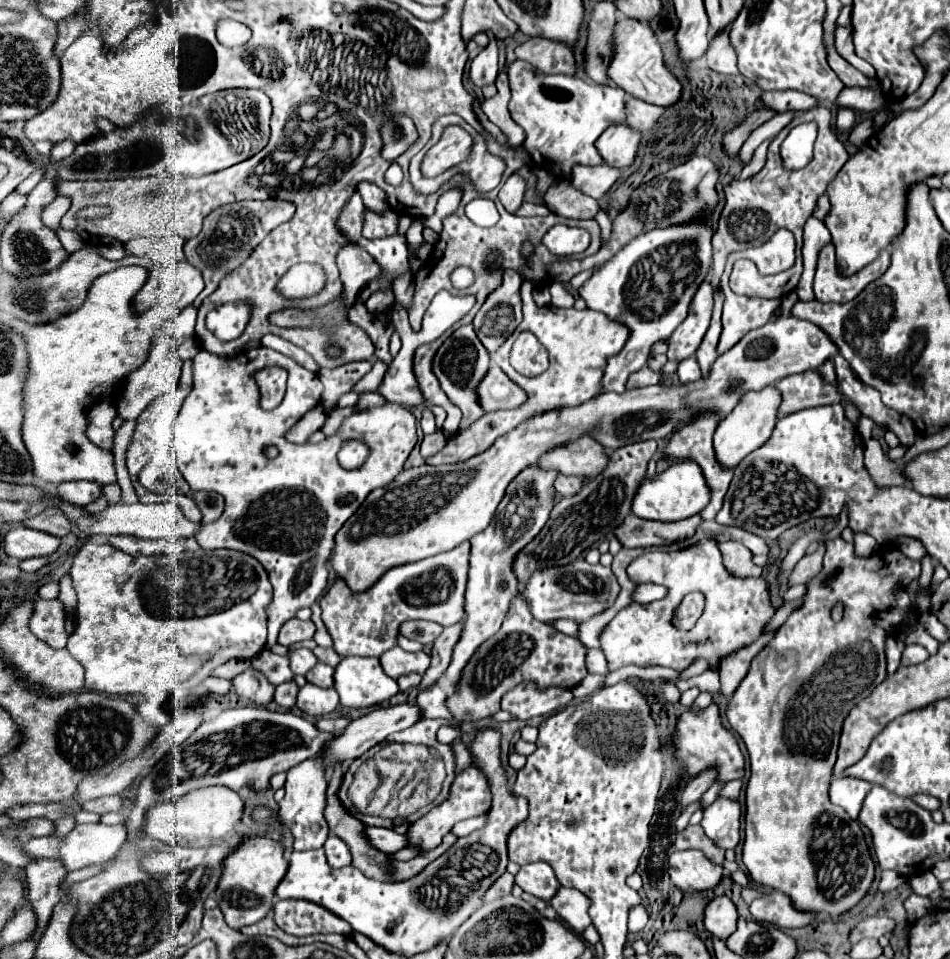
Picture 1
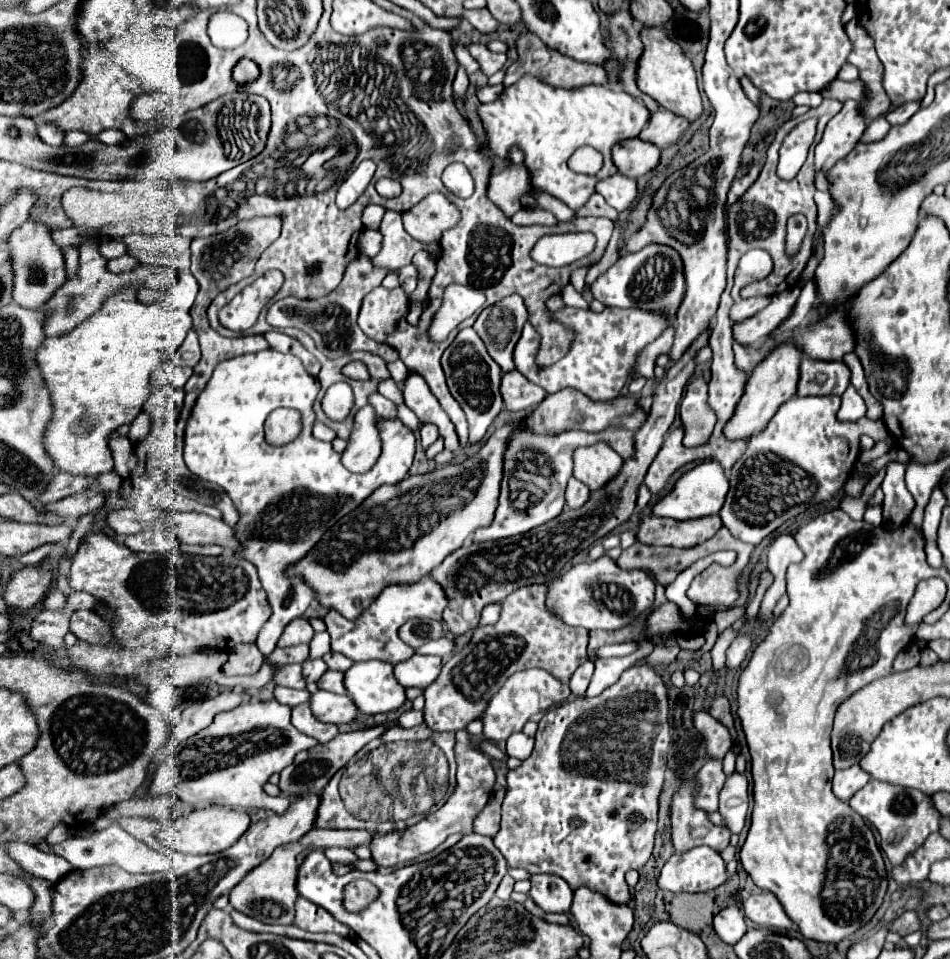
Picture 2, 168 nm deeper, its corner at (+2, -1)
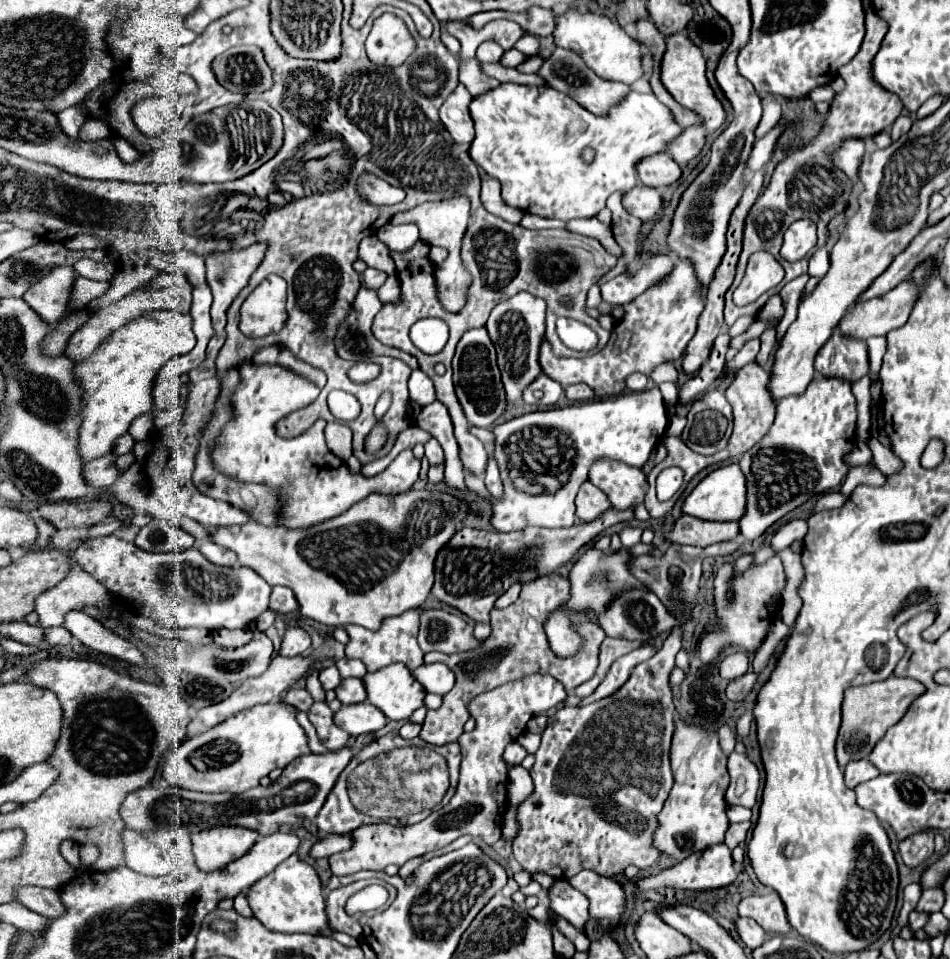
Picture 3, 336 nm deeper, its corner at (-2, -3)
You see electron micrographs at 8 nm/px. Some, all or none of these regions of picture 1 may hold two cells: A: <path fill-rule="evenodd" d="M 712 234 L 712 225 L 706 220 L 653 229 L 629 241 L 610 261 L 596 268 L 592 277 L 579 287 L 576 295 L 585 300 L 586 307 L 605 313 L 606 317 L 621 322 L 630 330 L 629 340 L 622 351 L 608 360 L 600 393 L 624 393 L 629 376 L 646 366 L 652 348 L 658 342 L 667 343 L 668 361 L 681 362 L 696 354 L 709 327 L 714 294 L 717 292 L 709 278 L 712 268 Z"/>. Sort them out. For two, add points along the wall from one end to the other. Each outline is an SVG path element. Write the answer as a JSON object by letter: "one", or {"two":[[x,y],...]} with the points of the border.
{"A":{"two":[[708,276],[696,289],[688,305],[687,315],[670,334],[667,342]]}}

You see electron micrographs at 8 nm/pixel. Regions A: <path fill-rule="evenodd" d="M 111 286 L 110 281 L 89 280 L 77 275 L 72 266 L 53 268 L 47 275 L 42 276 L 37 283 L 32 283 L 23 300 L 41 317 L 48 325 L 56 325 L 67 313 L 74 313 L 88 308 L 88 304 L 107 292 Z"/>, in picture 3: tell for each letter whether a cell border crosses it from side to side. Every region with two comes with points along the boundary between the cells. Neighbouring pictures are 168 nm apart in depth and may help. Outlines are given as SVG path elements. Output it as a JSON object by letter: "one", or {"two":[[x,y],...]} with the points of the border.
{"A":{"two":[[78,275],[74,279],[69,296],[68,312]]}}

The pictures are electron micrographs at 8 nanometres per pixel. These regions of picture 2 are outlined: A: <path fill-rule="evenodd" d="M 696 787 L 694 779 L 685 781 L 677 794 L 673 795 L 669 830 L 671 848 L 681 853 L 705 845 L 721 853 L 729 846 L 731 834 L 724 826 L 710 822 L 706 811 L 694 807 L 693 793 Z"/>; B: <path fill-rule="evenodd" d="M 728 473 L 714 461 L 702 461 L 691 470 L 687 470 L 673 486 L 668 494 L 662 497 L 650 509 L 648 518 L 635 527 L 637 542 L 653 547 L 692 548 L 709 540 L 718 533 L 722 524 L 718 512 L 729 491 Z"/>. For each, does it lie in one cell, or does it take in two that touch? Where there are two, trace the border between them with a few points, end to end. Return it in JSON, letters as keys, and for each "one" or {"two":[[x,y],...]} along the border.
{"A":"one","B":{"two":[[650,514],[673,517],[675,519],[691,519],[703,515],[717,514]]}}

